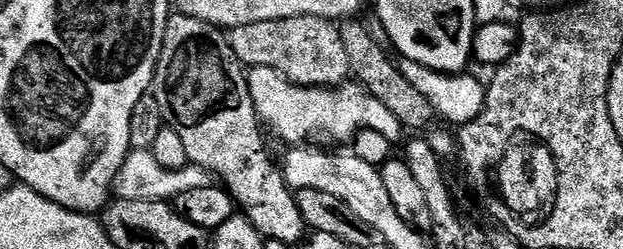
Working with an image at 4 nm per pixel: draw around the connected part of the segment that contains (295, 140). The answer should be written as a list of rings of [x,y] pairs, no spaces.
[[[252,67],[247,73],[249,79],[249,90],[251,99],[255,103],[255,111],[262,126],[273,128],[273,133],[277,137],[282,137],[286,141],[286,146],[296,147],[312,142],[312,137],[330,137],[333,141],[352,142],[355,134],[364,129],[379,131],[383,139],[394,143],[400,142],[403,127],[395,115],[379,99],[375,99],[362,85],[356,83],[346,83],[327,89],[310,89],[308,85],[297,85],[293,81],[288,81],[283,74],[275,71],[275,67]]]

